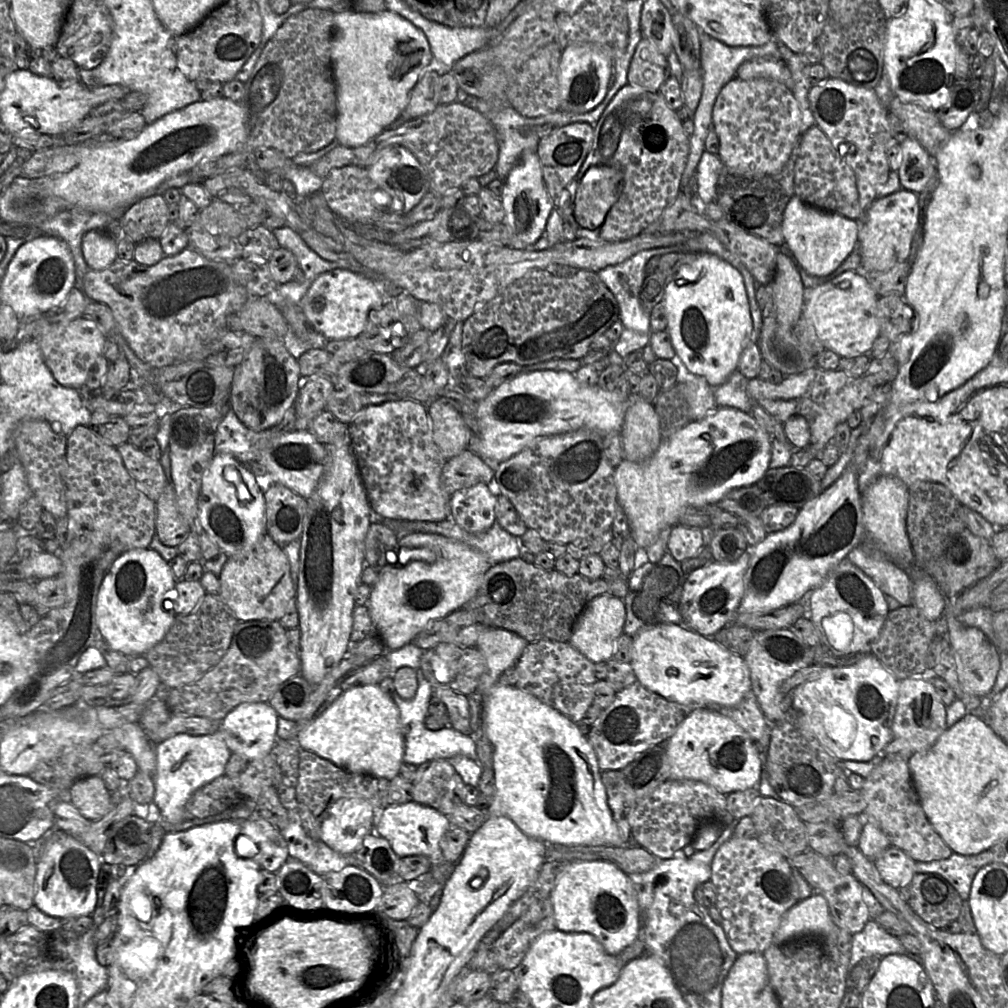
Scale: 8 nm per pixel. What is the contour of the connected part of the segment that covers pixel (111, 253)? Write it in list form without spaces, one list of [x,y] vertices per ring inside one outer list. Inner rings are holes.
[[[92,230],[83,237],[82,253],[88,268],[100,271],[117,260],[117,243],[106,232]]]

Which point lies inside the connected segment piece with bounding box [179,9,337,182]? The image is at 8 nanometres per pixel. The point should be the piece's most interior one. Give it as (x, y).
(290, 101)

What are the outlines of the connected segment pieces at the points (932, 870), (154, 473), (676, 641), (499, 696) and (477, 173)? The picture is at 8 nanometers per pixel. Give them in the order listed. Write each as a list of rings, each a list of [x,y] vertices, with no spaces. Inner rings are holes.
[[[990,850],[976,855],[952,855],[944,860],[932,862],[916,862],[916,874],[934,874],[945,878],[957,891],[963,902],[970,896],[972,881],[976,873],[984,866],[992,863]]]
[[[128,443],[118,446],[117,451],[138,488],[156,502],[168,483],[166,472],[160,461],[151,458],[139,447]]]
[[[661,624],[639,632],[633,637],[630,665],[637,682],[648,690],[692,708],[733,707],[751,691],[750,673],[744,657],[730,653],[712,637],[702,636],[685,625]]]
[[[495,684],[488,697],[482,703],[484,712],[484,730],[488,741],[493,747],[493,771],[497,797],[503,806],[504,817],[509,818],[525,835],[539,839],[546,844],[559,844],[566,846],[603,845],[603,837],[613,822],[613,815],[608,805],[606,787],[601,778],[597,756],[587,737],[583,736],[578,725],[570,721],[550,706],[544,704],[534,695],[519,689],[516,686],[503,686]]]
[[[460,102],[440,104],[433,112],[413,120],[401,121],[400,117],[390,128],[379,134],[374,143],[380,143],[380,149],[389,145],[401,145],[408,149],[424,167],[430,190],[438,196],[459,189],[461,184],[470,178],[478,178],[488,173],[495,167],[499,156],[497,135],[492,123],[478,111]]]

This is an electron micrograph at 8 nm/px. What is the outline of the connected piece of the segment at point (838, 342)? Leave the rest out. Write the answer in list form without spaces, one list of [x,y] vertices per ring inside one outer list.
[[[845,271],[829,281],[805,289],[805,301],[802,315],[814,326],[816,334],[826,350],[831,350],[841,358],[855,358],[868,355],[874,341],[880,335],[880,325],[877,318],[878,295],[860,271]]]

